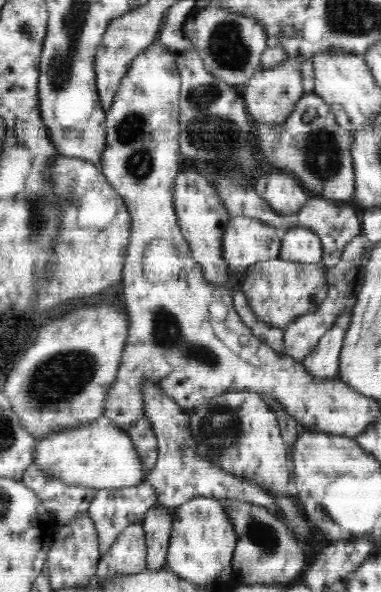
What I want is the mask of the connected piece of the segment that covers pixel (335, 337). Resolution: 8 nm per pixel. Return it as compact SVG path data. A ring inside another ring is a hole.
M345 310L334 321L332 328L325 333L311 353L302 360L303 368L319 380L329 380L339 371L339 353L351 323L352 311Z

